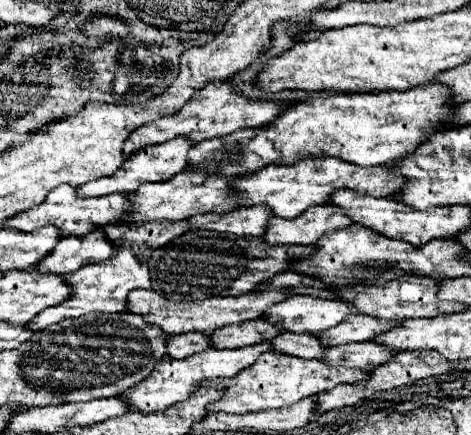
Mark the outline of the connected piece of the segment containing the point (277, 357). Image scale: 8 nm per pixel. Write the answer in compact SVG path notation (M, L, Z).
M266 351L264 355L260 355L260 359L256 359L256 363L252 363L252 367L240 371L240 375L218 381L216 387L224 389L224 395L222 399L208 403L208 411L244 415L252 411L290 407L292 403L298 403L304 397L314 397L316 393L330 391L340 383L358 383L362 379L368 379L368 373L362 369L328 367L320 359L298 359L298 357L282 355L278 351Z

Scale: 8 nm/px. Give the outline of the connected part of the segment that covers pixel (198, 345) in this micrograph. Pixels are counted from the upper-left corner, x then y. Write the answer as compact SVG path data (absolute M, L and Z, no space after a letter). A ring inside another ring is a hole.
M184 333L168 337L168 357L172 359L186 359L204 349L208 349L208 335L204 333Z

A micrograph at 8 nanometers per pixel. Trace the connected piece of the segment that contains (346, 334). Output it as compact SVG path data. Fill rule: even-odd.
M350 315L348 319L344 319L344 323L322 331L318 335L320 343L324 343L326 347L332 345L342 345L342 343L356 343L356 341L370 341L376 335L380 335L382 331L388 331L392 327L396 327L400 323L388 323L384 319L376 319L376 317L368 317L368 315Z

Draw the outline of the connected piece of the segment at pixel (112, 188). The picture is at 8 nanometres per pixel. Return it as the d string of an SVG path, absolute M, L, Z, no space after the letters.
M180 137L180 139L172 139L172 141L166 141L162 145L150 145L150 147L144 147L140 151L136 151L134 155L130 155L124 165L110 177L102 177L102 179L94 179L92 183L86 183L86 185L80 185L78 191L80 195L84 197L104 197L104 195L112 195L112 193L134 193L138 189L138 185L142 183L156 183L156 181L168 181L170 177L182 173L186 169L186 155L188 155L188 149L192 147L194 143Z

